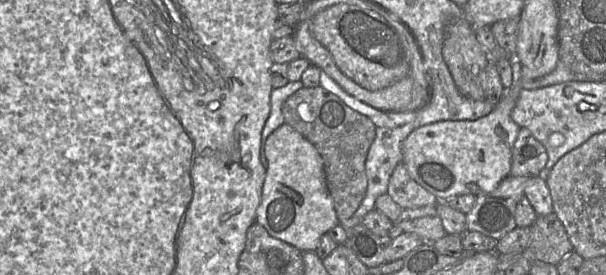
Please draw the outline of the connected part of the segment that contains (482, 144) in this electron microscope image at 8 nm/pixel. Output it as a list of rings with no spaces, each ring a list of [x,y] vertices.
[[[512,82],[493,111],[477,120],[438,121],[411,132],[402,145],[403,163],[410,176],[439,201],[494,191],[510,176],[513,146],[520,130],[511,114],[522,89],[521,84]]]

